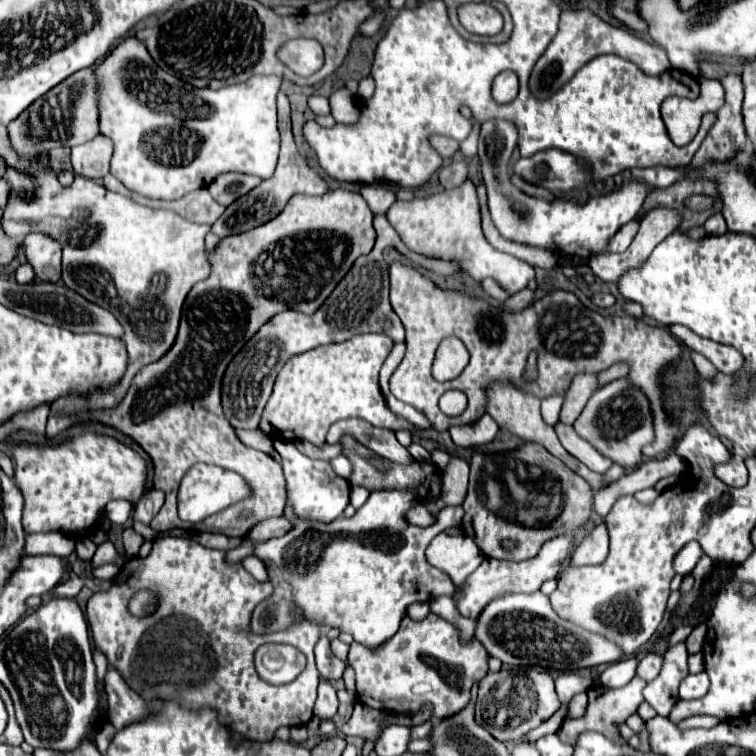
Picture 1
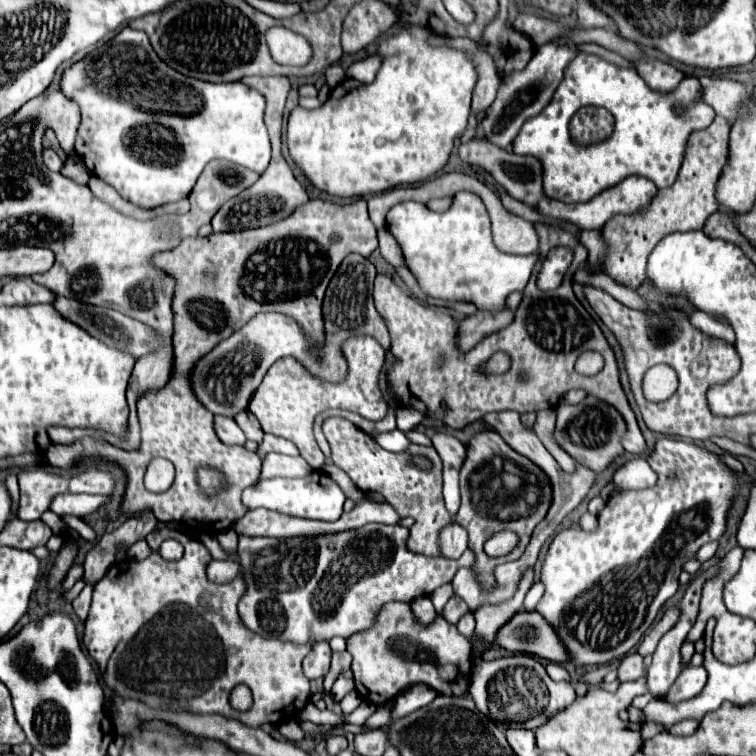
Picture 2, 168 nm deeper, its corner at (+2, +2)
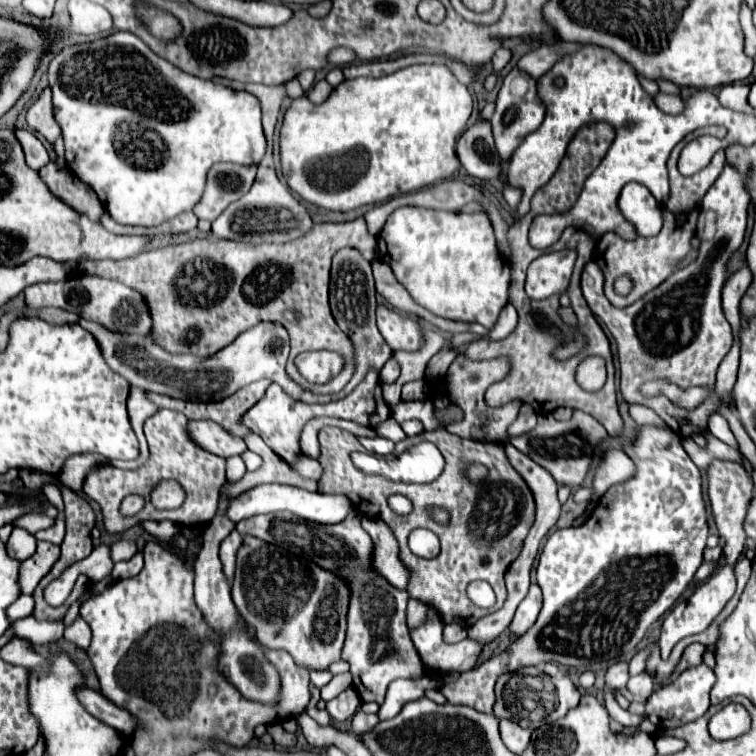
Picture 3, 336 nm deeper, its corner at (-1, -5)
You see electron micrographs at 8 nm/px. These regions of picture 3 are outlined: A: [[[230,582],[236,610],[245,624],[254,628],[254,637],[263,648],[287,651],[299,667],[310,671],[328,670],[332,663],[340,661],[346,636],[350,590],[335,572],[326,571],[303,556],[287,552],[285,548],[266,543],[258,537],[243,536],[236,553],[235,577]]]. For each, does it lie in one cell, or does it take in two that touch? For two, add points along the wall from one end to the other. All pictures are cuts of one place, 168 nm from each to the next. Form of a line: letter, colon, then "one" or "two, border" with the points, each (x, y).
A: one

